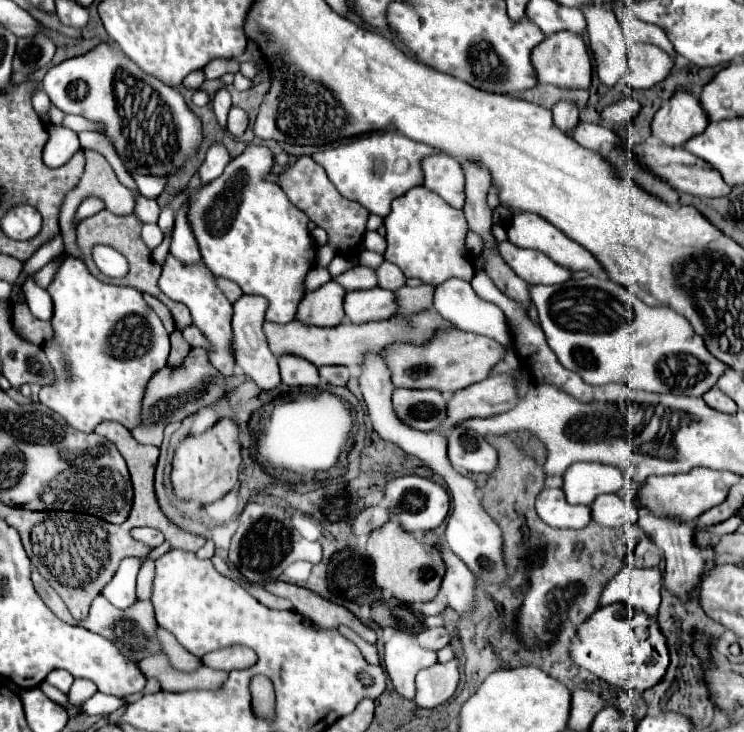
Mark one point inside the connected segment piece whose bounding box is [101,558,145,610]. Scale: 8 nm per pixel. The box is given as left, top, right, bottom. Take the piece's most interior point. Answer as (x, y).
(120, 591)

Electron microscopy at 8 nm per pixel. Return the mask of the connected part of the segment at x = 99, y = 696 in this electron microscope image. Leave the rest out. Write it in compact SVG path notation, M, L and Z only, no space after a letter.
M97 692L79 710L81 710L81 714L87 714L87 716L109 716L111 712L115 712L121 706L125 706L123 698L119 698L119 696L117 698L115 696L105 696L103 692Z

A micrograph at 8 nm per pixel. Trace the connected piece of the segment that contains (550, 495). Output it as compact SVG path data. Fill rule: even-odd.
M545 488L535 508L539 518L553 528L583 528L591 522L591 506L567 504L561 488Z

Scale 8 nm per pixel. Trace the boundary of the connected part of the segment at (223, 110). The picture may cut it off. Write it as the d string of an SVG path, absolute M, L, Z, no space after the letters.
M221 88L215 98L213 98L213 108L215 108L215 116L219 120L219 124L225 128L227 126L227 112L231 108L231 94L227 92L227 88Z

